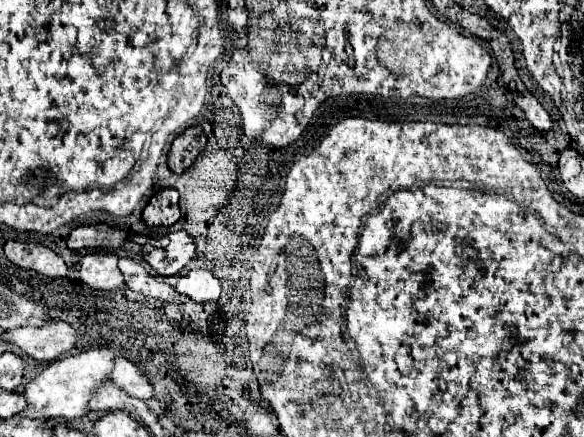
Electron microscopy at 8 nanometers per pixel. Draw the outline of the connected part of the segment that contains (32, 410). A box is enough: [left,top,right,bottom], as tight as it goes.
[23,349,119,419]

